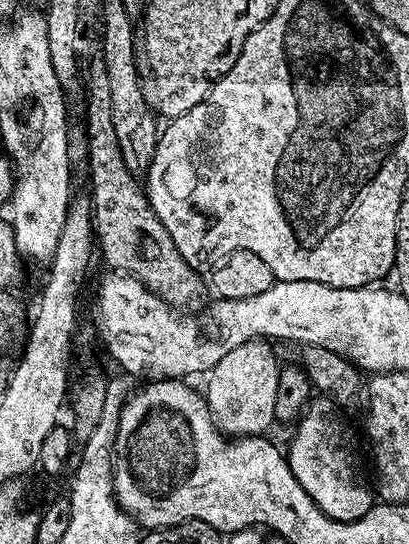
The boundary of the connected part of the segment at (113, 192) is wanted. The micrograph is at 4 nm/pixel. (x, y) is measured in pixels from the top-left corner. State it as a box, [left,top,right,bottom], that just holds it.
[85,61,205,309]

